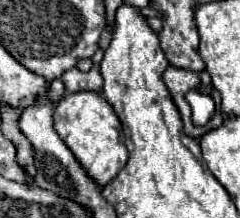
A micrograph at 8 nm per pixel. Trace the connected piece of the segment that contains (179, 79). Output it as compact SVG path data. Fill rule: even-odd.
M167 68L165 74L163 74L163 82L165 82L167 90L169 90L171 96L173 96L175 106L177 106L179 112L181 112L181 120L183 120L185 134L187 134L187 136L199 138L199 136L203 136L205 132L209 132L209 130L217 128L217 126L221 126L223 116L221 116L219 108L217 108L217 112L213 114L213 118L209 120L207 126L195 126L195 124L191 122L191 110L189 110L189 104L187 104L187 100L185 100L185 94L187 94L189 90L199 88L199 86L205 86L207 90L211 90L213 96L217 94L215 88L211 88L211 78L209 78L207 72L191 72L191 70Z

